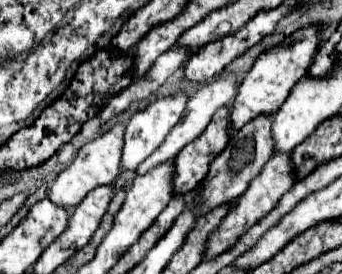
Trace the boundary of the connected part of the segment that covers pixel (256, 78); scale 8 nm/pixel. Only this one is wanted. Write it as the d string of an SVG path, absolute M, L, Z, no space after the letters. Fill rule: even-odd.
M304 27L296 33L292 33L282 45L262 53L256 63L252 65L252 69L248 71L248 75L244 77L244 81L238 87L238 95L232 103L230 109L230 131L238 131L240 127L244 127L246 121L258 117L258 115L272 115L290 95L290 89L296 85L296 81L300 77L306 75L312 57L316 53L318 47L318 27Z

